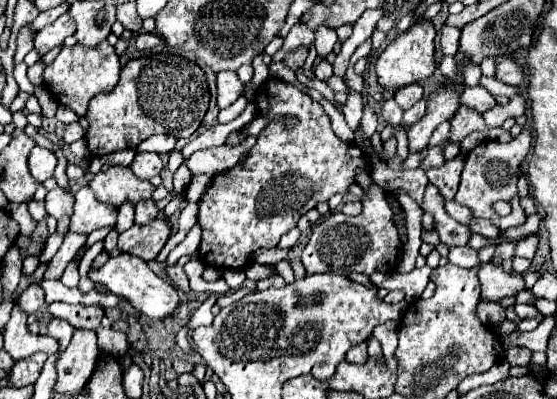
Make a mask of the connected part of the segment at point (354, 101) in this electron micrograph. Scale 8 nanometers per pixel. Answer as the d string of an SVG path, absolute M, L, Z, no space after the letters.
M346 85L346 95L348 95L348 101L346 101L346 109L344 109L344 117L350 125L350 129L354 131L360 123L360 117L362 117L362 95L358 95L356 91L352 91L348 85Z

